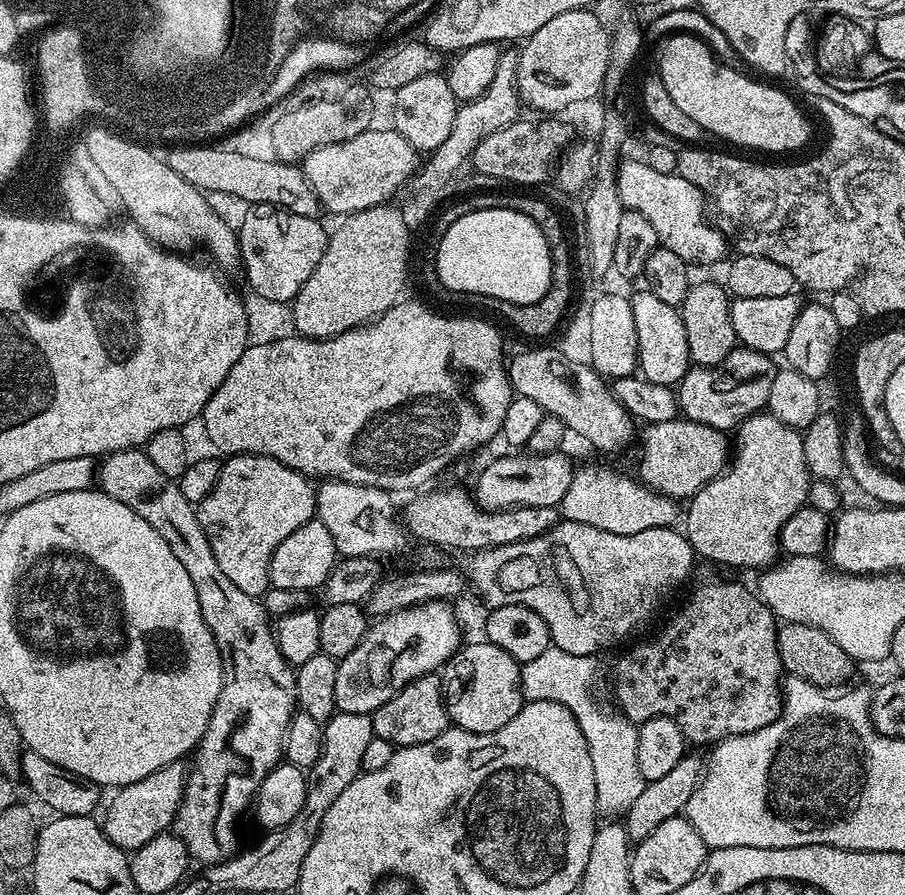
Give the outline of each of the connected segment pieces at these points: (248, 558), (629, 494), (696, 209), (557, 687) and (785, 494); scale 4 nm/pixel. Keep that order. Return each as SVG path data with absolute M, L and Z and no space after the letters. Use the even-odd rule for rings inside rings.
M228 456L220 464L218 482L197 507L202 530L222 566L222 574L257 598L267 593L270 585L270 558L274 550L298 526L314 519L316 493L309 477L269 456Z
M584 468L573 475L570 490L566 490L566 498L562 498L558 512L565 520L582 522L586 526L598 526L598 530L606 530L610 534L629 536L638 534L641 530L673 527L677 523L676 508L678 508L677 501L663 496L661 492L655 492L653 488L647 488L635 475L623 476L612 468Z
M636 158L619 165L616 185L625 209L642 214L642 218L654 226L657 241L663 247L674 250L674 254L687 260L689 265L716 264L727 254L728 248L730 252L729 241L727 244L723 234L714 225L708 224L704 217L704 193L676 172L661 174L659 170L653 170L649 164L645 164L643 159Z
M550 646L546 650L542 650L542 654L538 654L538 658L521 664L522 690L525 701L553 700L566 706L566 710L570 710L570 714L576 716L578 726L582 726L582 734L586 738L586 746L590 746L590 762L594 762L597 813L604 818L616 818L619 817L616 815L623 815L627 813L630 806L634 806L634 798L638 798L638 794L642 794L646 782L642 778L642 770L638 770L637 725L617 714L611 703L603 704L596 697L600 692L600 668L596 662L598 662L596 656L566 654L566 650Z
M767 411L757 412L735 429L734 451L728 467L687 501L688 517L682 531L697 557L705 556L716 564L729 564L732 568L763 570L777 563L780 531L790 514L807 505L809 483L803 435L786 426L786 422L778 422L778 418Z

